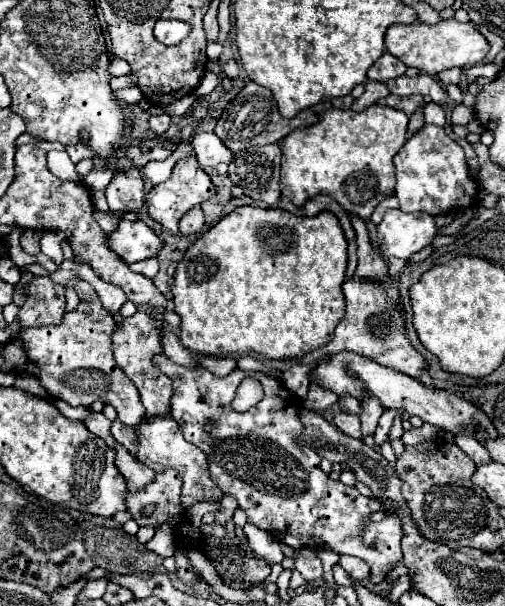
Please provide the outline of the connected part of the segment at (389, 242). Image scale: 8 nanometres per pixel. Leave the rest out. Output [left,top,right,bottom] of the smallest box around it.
[377,210,435,260]

